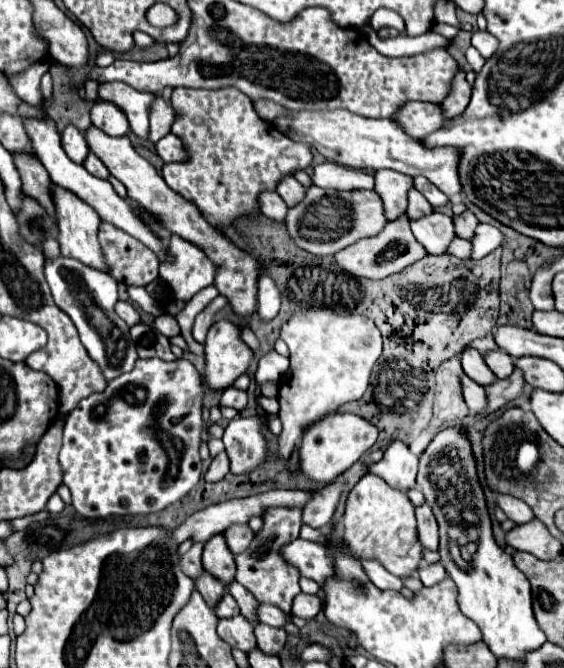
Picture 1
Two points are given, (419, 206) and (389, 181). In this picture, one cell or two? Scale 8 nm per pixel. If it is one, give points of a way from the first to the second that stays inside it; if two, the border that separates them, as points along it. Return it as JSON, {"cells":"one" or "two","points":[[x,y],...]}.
{"cells":"two","points":[[405,213],[408,205],[407,195],[413,187]]}

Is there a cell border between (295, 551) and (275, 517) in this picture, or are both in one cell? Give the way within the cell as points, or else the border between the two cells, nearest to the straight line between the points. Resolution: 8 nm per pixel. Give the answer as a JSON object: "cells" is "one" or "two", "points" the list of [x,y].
{"cells":"two","points":[[300,536],[297,540],[286,544],[281,549],[281,555],[290,564],[296,566],[297,571],[300,571],[301,577]]}

